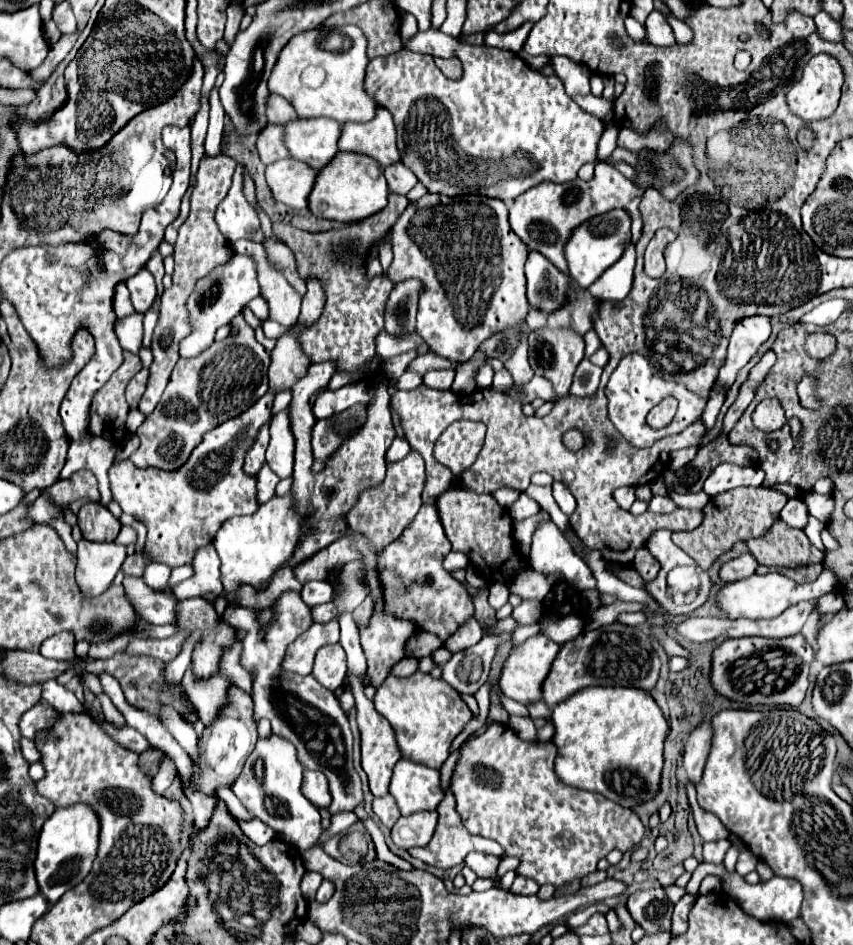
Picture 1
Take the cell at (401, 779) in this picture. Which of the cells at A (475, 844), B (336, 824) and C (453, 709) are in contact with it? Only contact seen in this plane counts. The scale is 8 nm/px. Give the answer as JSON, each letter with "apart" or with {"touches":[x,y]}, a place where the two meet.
{"A":{"touches":[441,801]},"B":"apart","C":{"touches":[420,763]}}

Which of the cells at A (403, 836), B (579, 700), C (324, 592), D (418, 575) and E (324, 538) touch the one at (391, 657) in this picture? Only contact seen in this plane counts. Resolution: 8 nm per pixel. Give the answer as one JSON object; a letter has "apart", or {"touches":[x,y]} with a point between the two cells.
{"A":"apart","B":"apart","C":"apart","D":{"touches":[399,617]},"E":"apart"}

